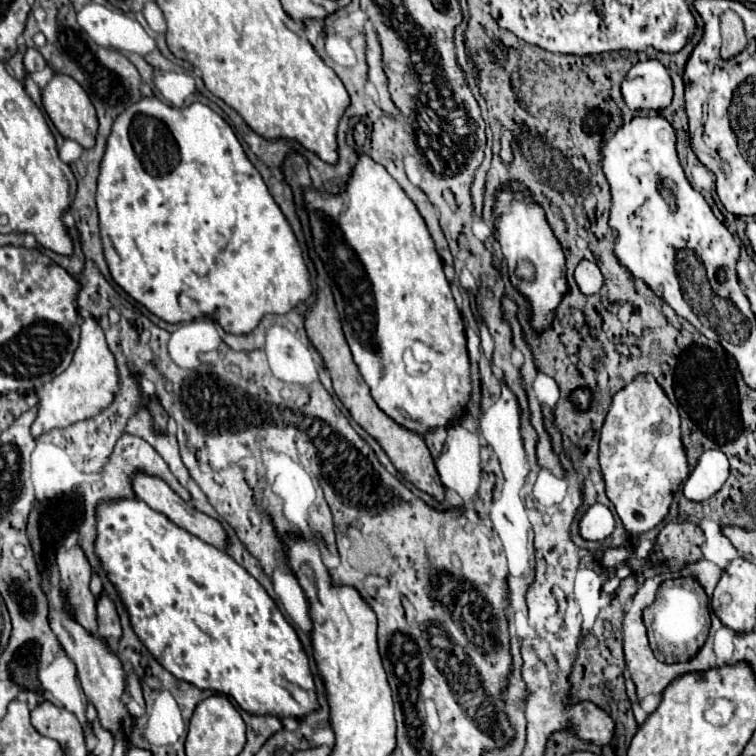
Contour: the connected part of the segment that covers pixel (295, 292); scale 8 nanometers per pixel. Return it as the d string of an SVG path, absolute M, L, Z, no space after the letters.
M141 97L135 105L129 105L123 113L119 113L107 137L105 155L101 161L101 173L99 173L99 183L97 183L97 207L101 207L99 229L101 229L101 241L103 241L105 259L107 259L111 277L115 279L117 285L125 289L125 293L129 293L135 301L145 305L151 313L155 313L167 323L187 323L203 315L209 315L217 319L219 323L219 315L221 315L221 327L227 333L249 333L257 327L257 323L261 321L265 313L287 313L297 303L305 301L311 295L309 273L307 273L307 267L301 257L301 249L297 245L297 239L287 219L283 217L281 209L273 201L259 171L247 159L231 127L203 103L195 101L187 107L177 109L173 105L163 103L157 97Z

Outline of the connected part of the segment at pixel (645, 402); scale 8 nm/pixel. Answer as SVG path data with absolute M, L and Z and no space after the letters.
M639 375L631 385L627 385L613 397L611 409L601 429L599 463L607 485L605 487L607 497L615 505L615 511L621 517L625 529L631 535L641 535L653 529L655 525L659 525L669 511L673 493L681 487L681 483L689 475L689 463L681 447L681 427L679 427L677 407L667 399L667 395L663 393L663 389L659 387L653 375Z

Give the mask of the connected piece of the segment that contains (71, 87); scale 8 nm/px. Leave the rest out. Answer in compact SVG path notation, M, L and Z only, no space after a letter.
M55 73L53 79L41 89L41 101L49 119L63 137L77 141L81 147L91 147L91 143L95 143L95 131L99 125L95 119L95 107L91 107L87 93L75 79L63 73Z

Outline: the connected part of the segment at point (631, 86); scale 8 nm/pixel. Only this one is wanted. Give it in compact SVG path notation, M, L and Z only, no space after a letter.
M643 61L629 69L623 85L623 99L629 109L665 109L673 99L673 83L667 69L655 61Z

